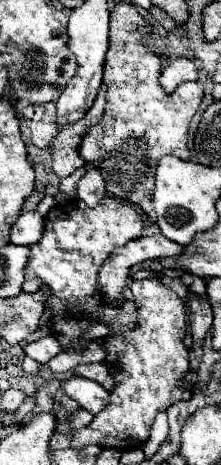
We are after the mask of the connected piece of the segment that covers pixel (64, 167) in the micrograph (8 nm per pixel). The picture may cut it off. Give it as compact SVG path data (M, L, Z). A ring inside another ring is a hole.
M105 85L101 87L93 107L85 113L85 117L81 121L75 121L73 125L65 125L59 129L59 133L55 135L55 139L51 141L51 169L55 171L57 177L67 177L71 175L75 169L85 167L85 161L81 159L81 155L77 153L77 145L81 143L81 137L85 137L85 131L89 131L99 119L101 113L105 109Z

